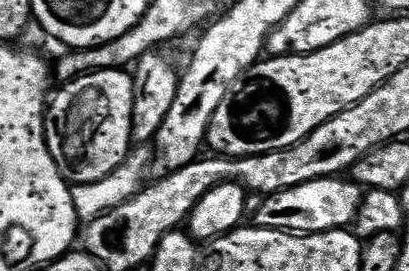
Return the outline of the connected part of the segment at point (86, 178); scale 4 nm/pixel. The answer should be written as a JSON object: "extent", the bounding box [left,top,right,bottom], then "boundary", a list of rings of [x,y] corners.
{"extent":[46,69,134,184],"boundary":[[[125,69],[91,70],[79,74],[77,78],[65,83],[58,95],[51,97],[46,112],[46,143],[52,160],[56,160],[63,178],[71,184],[88,184],[104,180],[132,149],[132,104],[134,103],[134,79]]]}

